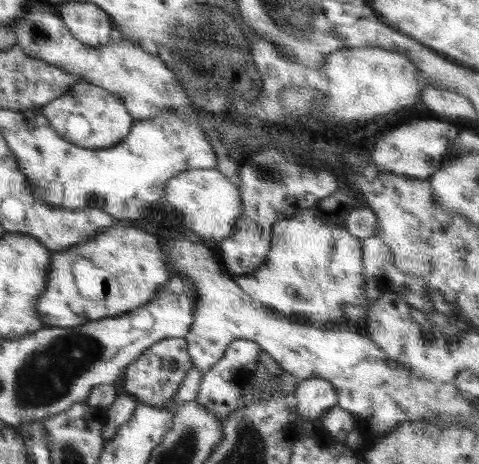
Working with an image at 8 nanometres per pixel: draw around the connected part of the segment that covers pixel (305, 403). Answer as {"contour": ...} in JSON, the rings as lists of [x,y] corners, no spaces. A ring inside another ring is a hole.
{"contour":[[[318,377],[298,381],[293,395],[296,399],[293,412],[312,421],[321,418],[338,402],[338,391],[332,382]]]}

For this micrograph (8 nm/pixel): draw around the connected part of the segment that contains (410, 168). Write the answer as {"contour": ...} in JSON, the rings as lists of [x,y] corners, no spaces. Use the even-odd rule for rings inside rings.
{"contour":[[[418,120],[408,126],[400,126],[394,132],[387,132],[386,136],[378,139],[371,152],[374,166],[378,166],[380,172],[400,176],[400,178],[428,179],[443,164],[443,160],[449,153],[453,135],[450,126],[440,120]]]}

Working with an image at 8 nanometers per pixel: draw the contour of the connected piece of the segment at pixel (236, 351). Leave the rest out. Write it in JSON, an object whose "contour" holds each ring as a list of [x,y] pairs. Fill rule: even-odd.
{"contour":[[[236,339],[232,341],[224,351],[222,358],[220,358],[212,368],[209,368],[208,372],[203,373],[203,378],[195,400],[204,406],[204,409],[206,409],[208,413],[212,413],[212,415],[220,418],[223,422],[227,420],[240,405],[238,404],[240,393],[244,391],[244,388],[250,381],[252,372],[256,370],[258,356],[260,356],[258,352],[262,351],[263,348],[254,341],[246,339]]]}

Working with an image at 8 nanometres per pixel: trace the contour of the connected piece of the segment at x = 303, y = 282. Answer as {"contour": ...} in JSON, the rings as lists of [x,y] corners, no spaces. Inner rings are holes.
{"contour":[[[309,209],[298,210],[288,220],[276,222],[271,235],[271,249],[265,263],[253,273],[232,276],[246,296],[258,300],[262,306],[272,308],[292,322],[317,327],[345,324],[347,319],[342,312],[342,305],[346,303],[370,306],[368,298],[364,296],[361,239],[352,237],[344,228],[336,227],[328,220],[316,217]]]}

